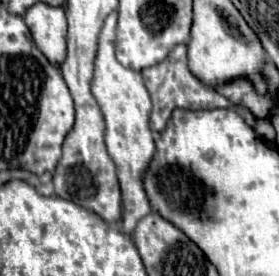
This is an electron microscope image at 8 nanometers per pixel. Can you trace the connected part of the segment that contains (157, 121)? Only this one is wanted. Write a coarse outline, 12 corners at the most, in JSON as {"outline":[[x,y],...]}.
{"outline":[[179,44],[145,68],[151,128],[163,132],[175,108],[231,108],[255,128],[251,110],[201,84]]}

